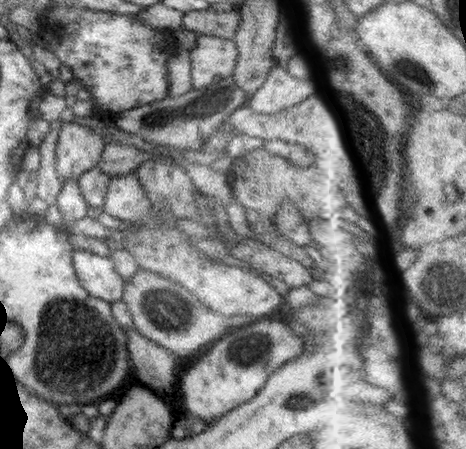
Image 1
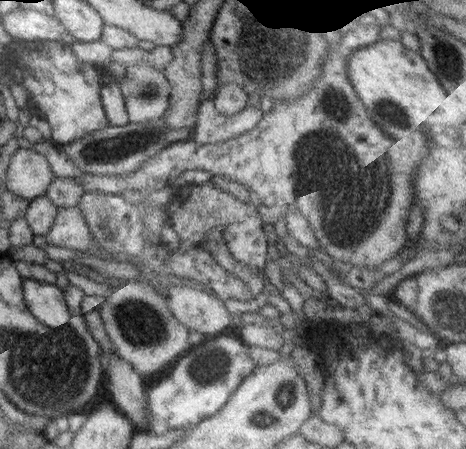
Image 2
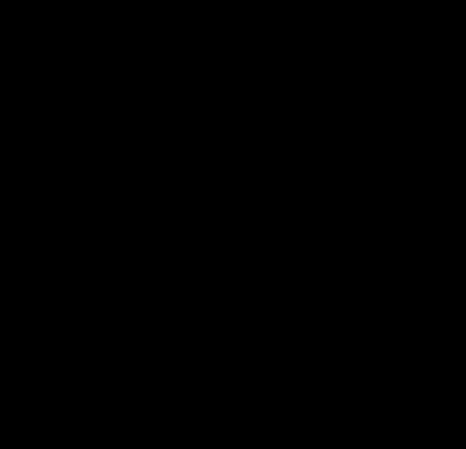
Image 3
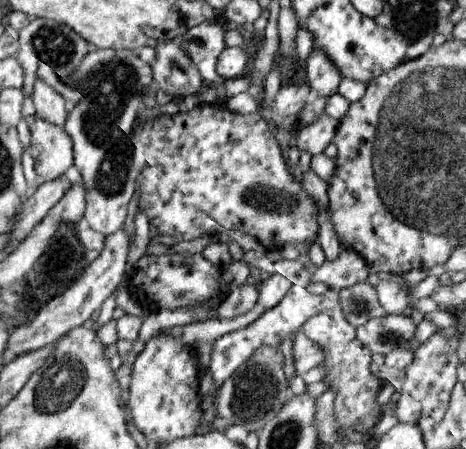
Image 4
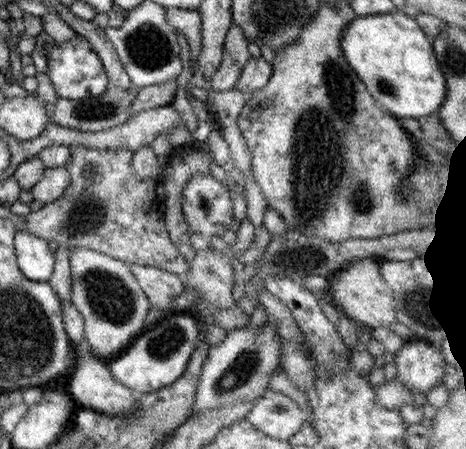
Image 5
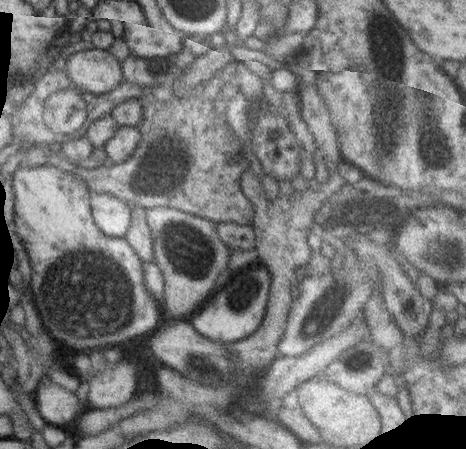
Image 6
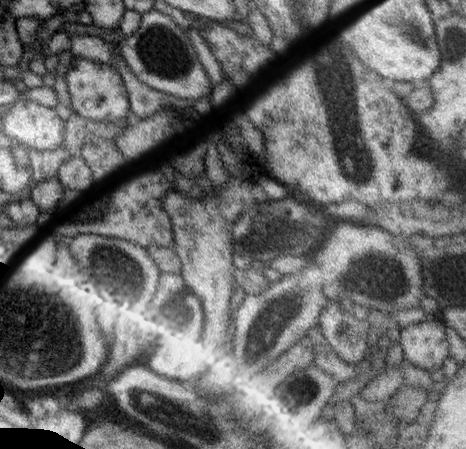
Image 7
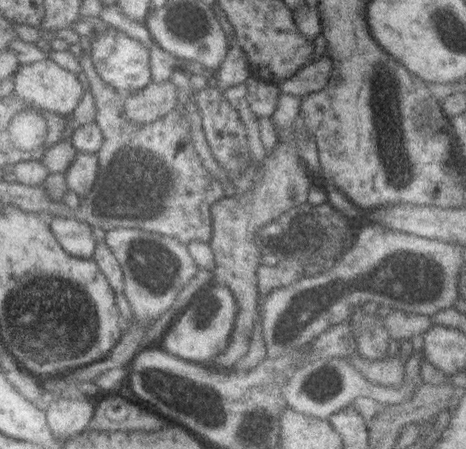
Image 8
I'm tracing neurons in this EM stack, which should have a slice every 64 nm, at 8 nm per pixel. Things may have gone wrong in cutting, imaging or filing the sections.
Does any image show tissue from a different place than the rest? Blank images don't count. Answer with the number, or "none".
4

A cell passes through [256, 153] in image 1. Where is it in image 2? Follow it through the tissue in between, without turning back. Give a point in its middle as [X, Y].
[192, 210]

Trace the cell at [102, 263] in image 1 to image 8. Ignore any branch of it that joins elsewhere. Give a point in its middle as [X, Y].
[76, 237]

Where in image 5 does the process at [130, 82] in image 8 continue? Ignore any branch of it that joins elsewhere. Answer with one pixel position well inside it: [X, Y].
[76, 71]

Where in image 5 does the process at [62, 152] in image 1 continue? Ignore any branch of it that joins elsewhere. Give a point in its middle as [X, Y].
[24, 118]

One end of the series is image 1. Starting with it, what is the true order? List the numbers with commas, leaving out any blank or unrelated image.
1, 2, 5, 6, 7, 8

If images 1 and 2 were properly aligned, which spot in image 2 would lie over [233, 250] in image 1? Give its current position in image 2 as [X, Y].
[194, 266]

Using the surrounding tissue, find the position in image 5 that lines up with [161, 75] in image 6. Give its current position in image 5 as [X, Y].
[87, 121]

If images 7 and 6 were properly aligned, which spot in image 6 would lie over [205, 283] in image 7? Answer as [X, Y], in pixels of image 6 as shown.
[275, 257]

